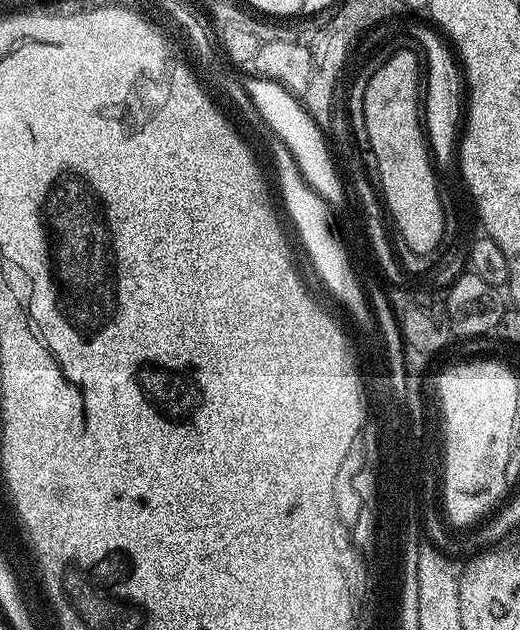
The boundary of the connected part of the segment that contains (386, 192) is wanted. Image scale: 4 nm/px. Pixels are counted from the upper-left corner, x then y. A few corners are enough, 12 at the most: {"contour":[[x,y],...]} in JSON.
{"contour":[[393,52],[363,114],[396,235],[442,247],[445,220],[418,53]]}

